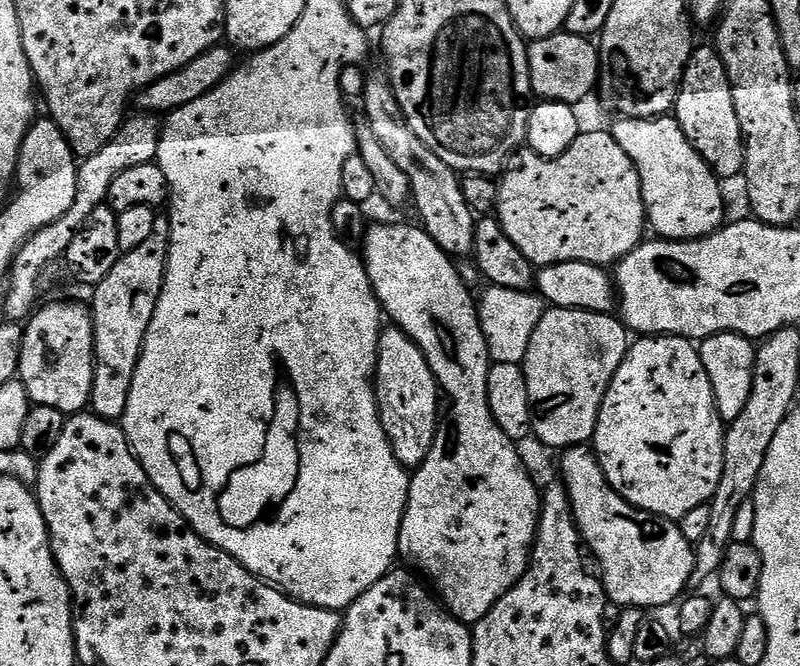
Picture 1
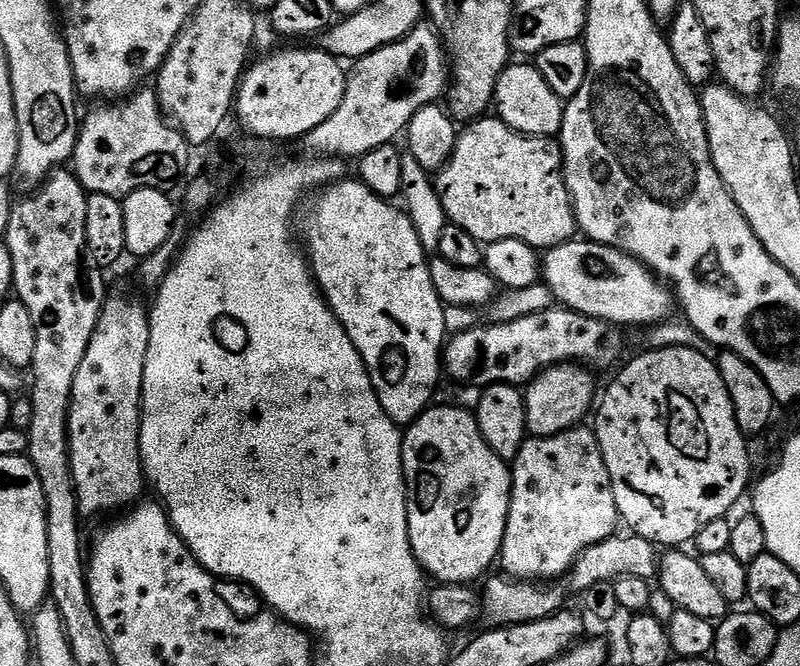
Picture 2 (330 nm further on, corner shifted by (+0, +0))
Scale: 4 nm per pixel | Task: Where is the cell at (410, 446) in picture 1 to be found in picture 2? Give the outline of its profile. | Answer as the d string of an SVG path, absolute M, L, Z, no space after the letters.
M341 178L335 184L319 189L307 201L308 209L307 204L303 209L302 244L316 287L364 360L370 382L378 394L378 402L382 402L382 410L386 410L397 426L407 426L433 403L436 383L442 377L446 305L438 298L438 290L430 274L429 253L425 251L408 213L396 209L392 205L395 203L385 197L375 196L359 179L348 179Z

